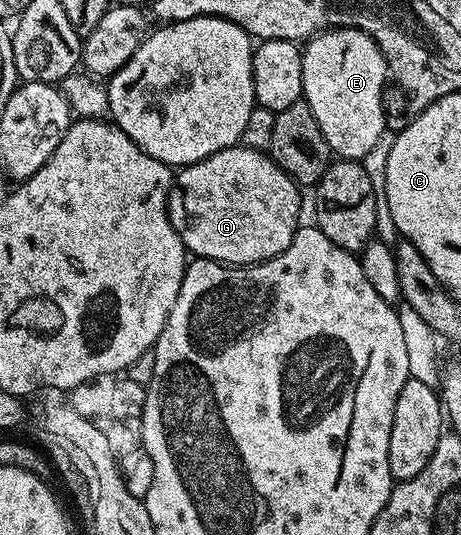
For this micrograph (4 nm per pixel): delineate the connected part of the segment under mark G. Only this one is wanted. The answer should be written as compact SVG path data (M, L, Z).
M237 146L235 148L227 148L221 152L216 152L213 156L207 156L205 160L200 160L197 164L190 164L181 167L175 173L174 183L172 185L171 195L184 196L184 228L182 224L182 239L185 249L193 257L202 260L219 260L221 264L230 264L233 266L243 266L245 264L262 264L265 260L274 258L278 254L282 254L282 250L286 250L286 246L292 244L292 239L296 233L296 229L301 227L300 220L300 192L301 185L297 184L287 176L284 171L276 164L271 155L255 152L252 148L244 148L245 146Z

